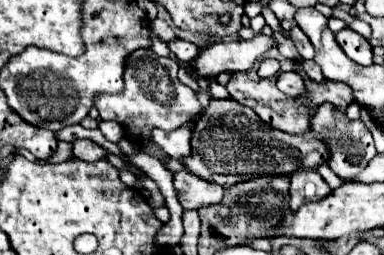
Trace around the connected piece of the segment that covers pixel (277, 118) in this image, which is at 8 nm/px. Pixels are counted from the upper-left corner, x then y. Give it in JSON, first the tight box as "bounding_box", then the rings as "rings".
{"bounding_box":[226,68,310,134],"rings":[[[250,68],[246,72],[232,72],[228,84],[226,84],[226,90],[230,92],[230,98],[234,98],[236,102],[252,108],[260,120],[264,120],[266,124],[282,130],[282,132],[288,132],[288,134],[304,134],[310,130],[310,124],[308,124],[308,118],[306,116],[306,108],[300,108],[300,100],[298,98],[288,98],[284,92],[280,92],[276,88],[276,76],[272,78],[260,78],[256,74],[256,68]]]}

